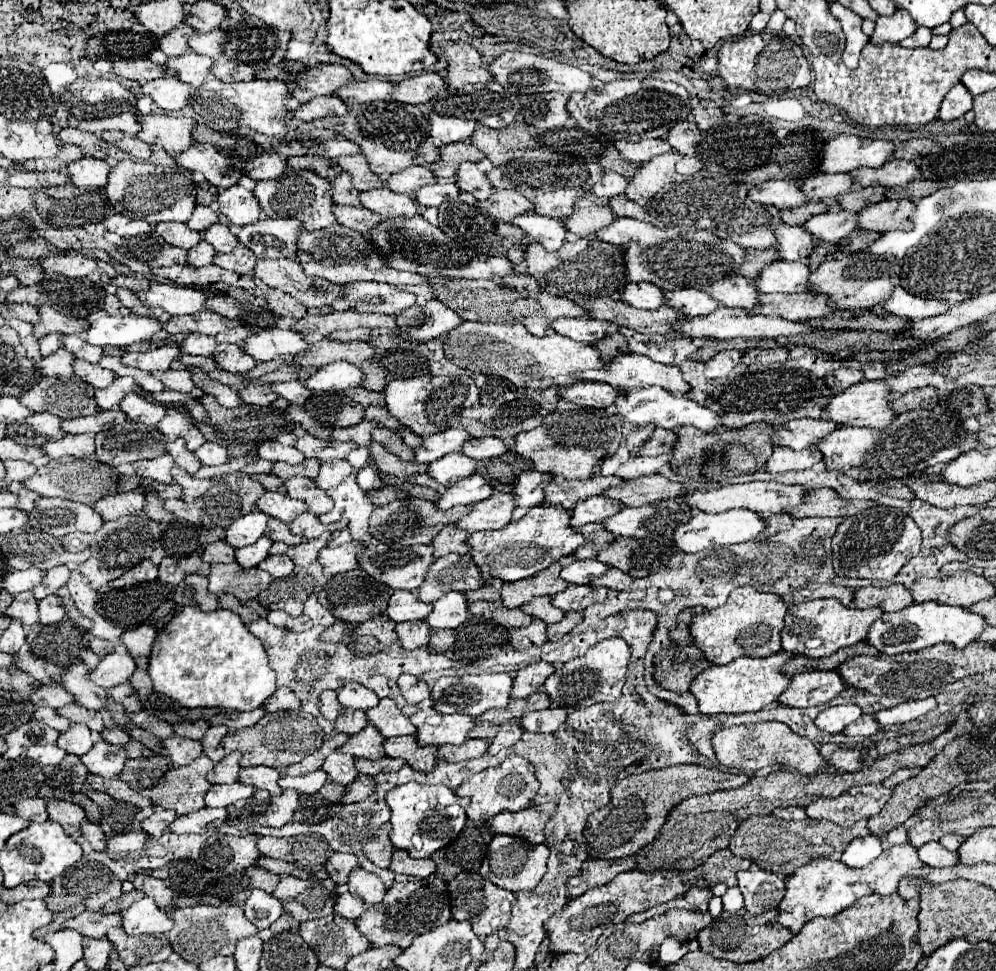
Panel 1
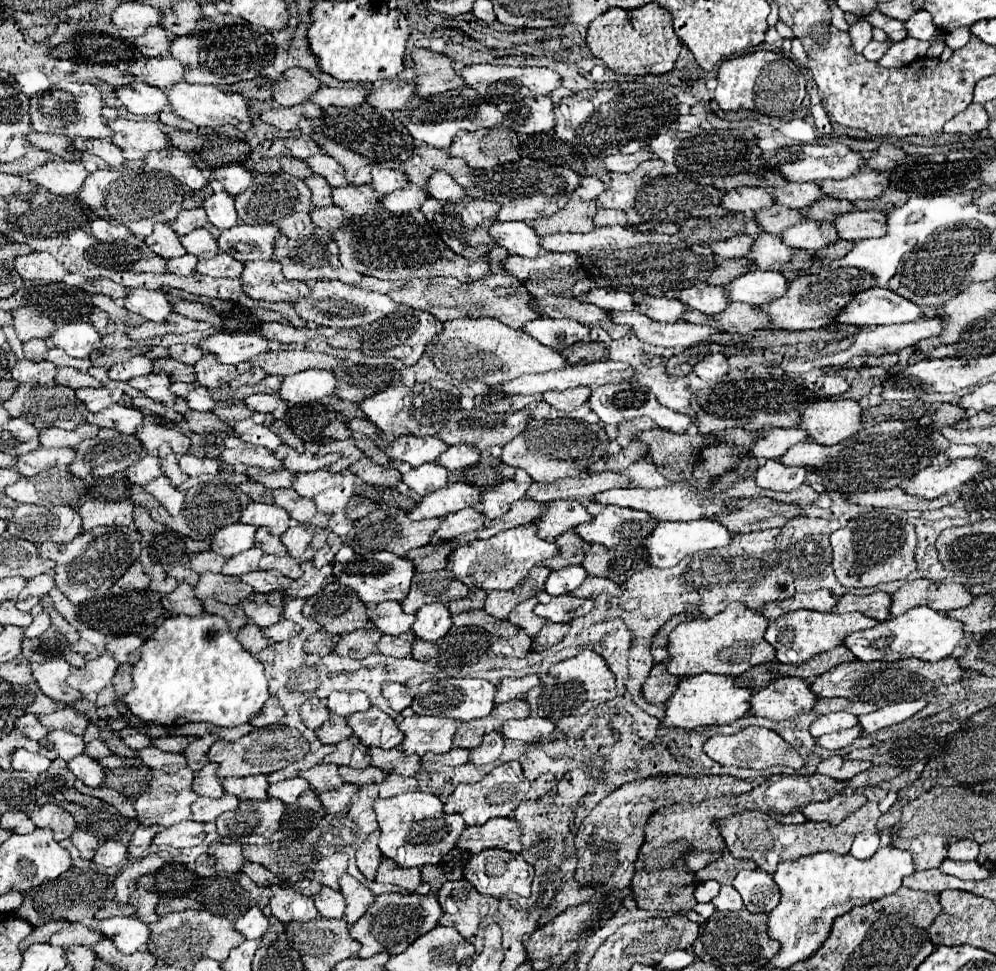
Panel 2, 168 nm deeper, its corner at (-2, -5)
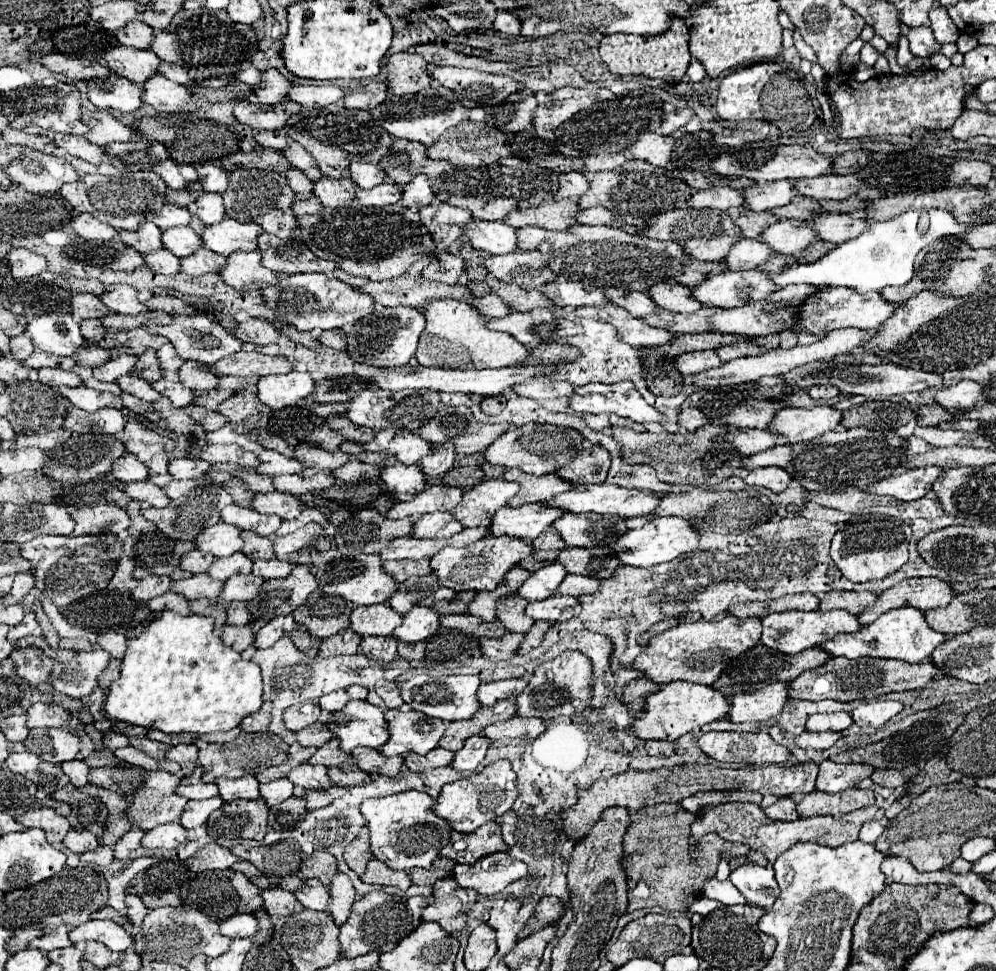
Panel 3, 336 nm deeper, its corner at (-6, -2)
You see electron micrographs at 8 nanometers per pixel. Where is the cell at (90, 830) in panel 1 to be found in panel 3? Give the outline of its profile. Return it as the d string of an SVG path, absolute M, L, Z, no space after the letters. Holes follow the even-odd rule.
M70 829L68 833L66 833L66 837L64 837L64 841L62 841L72 853L76 853L76 855L80 855L80 853L86 853L86 851L92 851L92 849L96 849L98 847L98 839L96 839L96 835L92 835L92 833L88 833L88 831L74 831L74 829Z

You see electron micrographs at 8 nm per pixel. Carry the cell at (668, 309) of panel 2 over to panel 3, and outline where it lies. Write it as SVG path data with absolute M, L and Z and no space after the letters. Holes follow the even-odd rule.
M604 287L606 291L606 299L622 309L626 309L632 317L646 317L654 311L658 311L658 307L646 297L646 293L638 293L638 291L628 291L622 287Z

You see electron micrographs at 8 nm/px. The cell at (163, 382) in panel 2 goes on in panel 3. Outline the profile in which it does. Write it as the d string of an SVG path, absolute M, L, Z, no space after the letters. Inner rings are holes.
M126 375L126 377L118 377L116 383L120 385L120 389L122 389L124 393L130 393L130 395L142 399L142 401L150 401L150 403L152 403L152 401L160 399L160 393L154 391L152 385L150 385L148 381L144 381L144 379L140 379L140 377Z

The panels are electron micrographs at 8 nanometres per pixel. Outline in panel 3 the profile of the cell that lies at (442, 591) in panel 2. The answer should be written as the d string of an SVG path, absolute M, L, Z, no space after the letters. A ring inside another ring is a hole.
M434 575L410 577L410 581L404 581L398 587L400 587L398 593L390 597L388 605L400 615L406 615L414 605L432 607L436 601L452 599L456 595L456 591L442 587Z

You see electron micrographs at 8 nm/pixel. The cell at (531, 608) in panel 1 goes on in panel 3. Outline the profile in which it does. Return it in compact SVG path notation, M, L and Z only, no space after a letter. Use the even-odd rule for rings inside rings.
M510 595L502 603L498 603L496 619L506 627L506 631L526 633L534 625L534 619L526 617L526 613L524 613L526 605L528 603L524 599L520 599L516 595Z

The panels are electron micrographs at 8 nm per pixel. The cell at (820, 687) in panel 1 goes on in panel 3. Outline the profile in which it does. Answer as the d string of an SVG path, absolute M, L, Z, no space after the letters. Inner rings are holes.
M770 683L756 691L730 695L730 713L726 719L732 723L754 723L776 717L788 701L786 691L786 683Z

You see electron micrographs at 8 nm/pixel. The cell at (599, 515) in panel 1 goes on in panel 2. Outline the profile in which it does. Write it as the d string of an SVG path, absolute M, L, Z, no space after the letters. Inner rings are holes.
M554 500L548 504L548 510L542 518L536 520L538 536L546 540L556 540L556 536L574 530L578 524L592 520L594 516L582 506L568 500Z

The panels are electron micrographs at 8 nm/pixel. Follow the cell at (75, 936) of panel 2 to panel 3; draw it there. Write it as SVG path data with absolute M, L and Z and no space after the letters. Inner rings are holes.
M60 925L60 927L56 927L56 929L52 929L50 933L34 939L28 947L30 947L30 949L44 951L44 953L54 951L54 949L62 949L62 947L68 947L68 945L72 945L70 939L68 939L68 933L70 933L70 929L68 929L66 925Z

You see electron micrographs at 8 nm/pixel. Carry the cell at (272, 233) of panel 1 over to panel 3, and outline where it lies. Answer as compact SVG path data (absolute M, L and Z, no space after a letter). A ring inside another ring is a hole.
M230 217L222 219L218 225L206 225L202 231L202 245L214 253L228 255L236 249L254 251L256 237L262 229L256 223L240 223Z

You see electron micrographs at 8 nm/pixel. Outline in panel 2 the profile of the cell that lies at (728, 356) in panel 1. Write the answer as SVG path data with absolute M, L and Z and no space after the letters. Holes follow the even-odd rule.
M712 354L694 366L694 374L702 380L718 380L728 374L728 358L724 354Z

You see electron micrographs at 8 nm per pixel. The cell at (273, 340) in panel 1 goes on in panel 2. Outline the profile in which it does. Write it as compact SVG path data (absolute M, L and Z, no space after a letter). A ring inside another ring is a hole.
M214 334L198 344L202 350L218 356L222 364L242 364L258 354L272 352L274 342L260 334Z

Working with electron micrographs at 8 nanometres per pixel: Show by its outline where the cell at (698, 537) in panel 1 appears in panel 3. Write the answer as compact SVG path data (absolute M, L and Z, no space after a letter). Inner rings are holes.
M654 517L650 521L646 521L642 527L638 529L628 529L626 533L622 533L612 545L612 553L620 559L622 565L630 565L630 567L652 567L658 563L666 563L672 561L684 553L694 551L694 547L698 545L698 529L690 527L688 521L684 521L682 517Z

